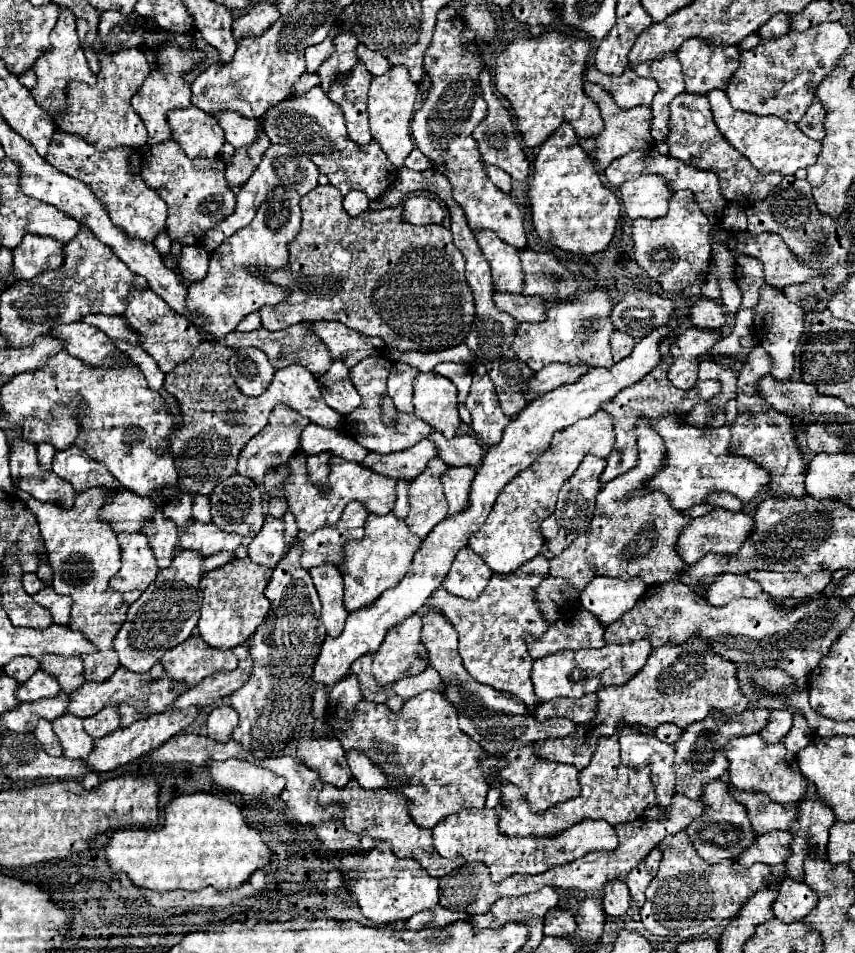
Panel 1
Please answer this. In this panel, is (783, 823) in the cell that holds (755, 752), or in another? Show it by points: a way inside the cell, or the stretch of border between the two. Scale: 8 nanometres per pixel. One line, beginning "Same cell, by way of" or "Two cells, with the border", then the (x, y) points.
Two cells, with the border (730, 784), (736, 789), (745, 792), (765, 793), (769, 800), (785, 806), (797, 804)

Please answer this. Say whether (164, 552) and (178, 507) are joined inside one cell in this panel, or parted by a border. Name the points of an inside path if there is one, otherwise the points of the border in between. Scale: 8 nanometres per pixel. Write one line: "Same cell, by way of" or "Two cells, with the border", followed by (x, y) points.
Two cells, with the border (162, 509), (163, 514), (168, 519), (171, 519), (176, 524), (176, 527), (180, 529)

